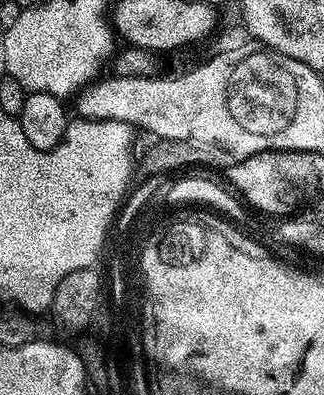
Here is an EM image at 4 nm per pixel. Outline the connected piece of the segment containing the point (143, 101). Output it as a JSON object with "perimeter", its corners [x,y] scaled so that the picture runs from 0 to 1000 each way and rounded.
{"perimeter":[[[682,124],[636,159],[620,159],[611,170],[565,182],[562,190],[509,190],[500,200],[485,200],[488,195],[457,190],[367,195],[340,187],[336,200],[302,197],[284,210],[265,210],[238,230],[231,256],[238,256],[241,284],[235,289],[253,301],[281,306],[380,306],[414,327],[438,322],[441,329],[463,332],[472,339],[466,344],[485,352],[580,357],[596,367],[660,362],[707,392],[725,382],[778,382],[781,390],[815,382],[904,382],[904,301],[898,301],[898,327],[886,311],[886,322],[867,322],[855,332],[855,352],[849,352],[849,337],[781,337],[762,322],[731,316],[731,301],[713,286],[713,195],[738,170],[738,159],[744,149],[701,149],[701,124]]]}

